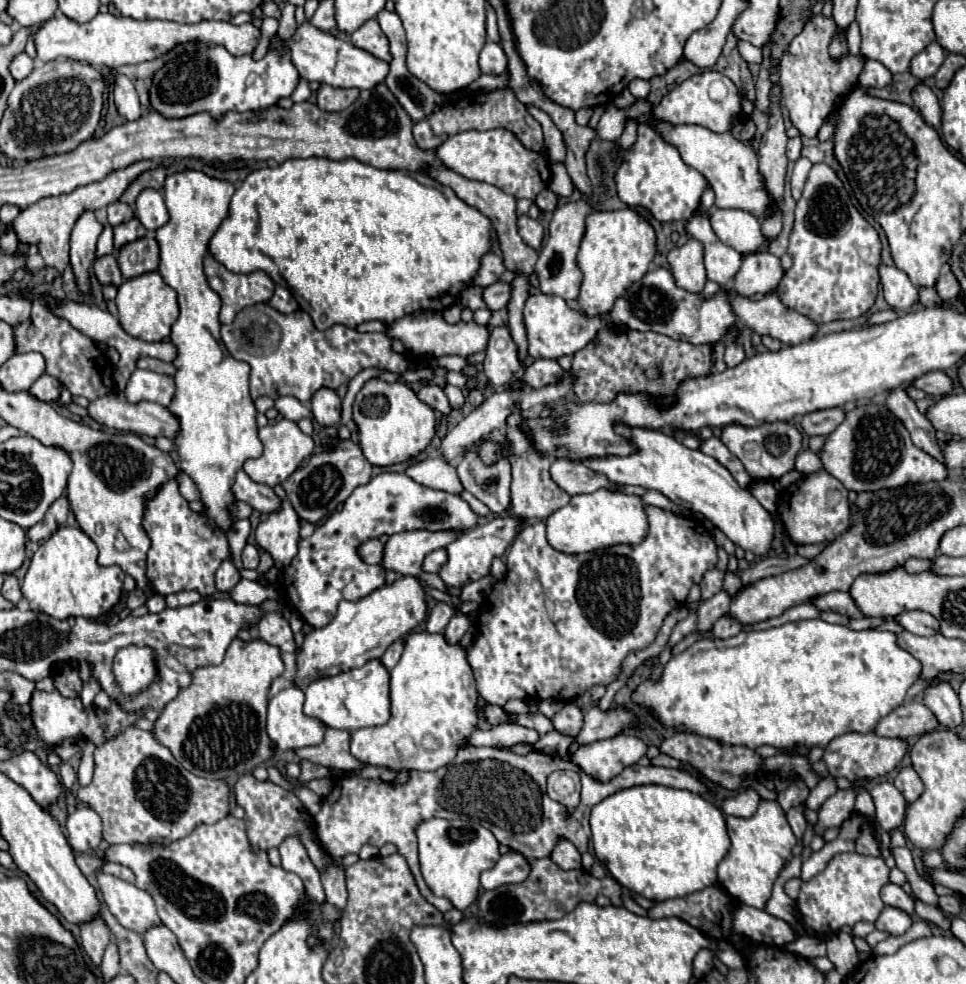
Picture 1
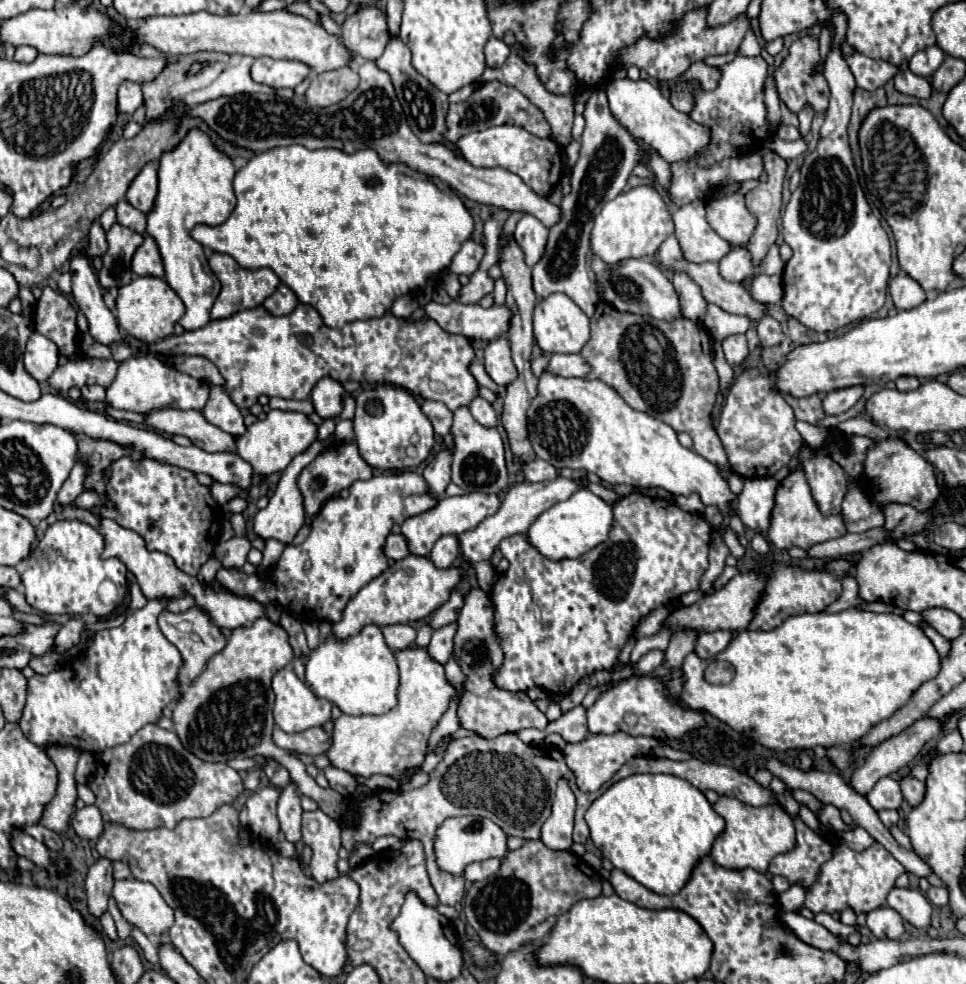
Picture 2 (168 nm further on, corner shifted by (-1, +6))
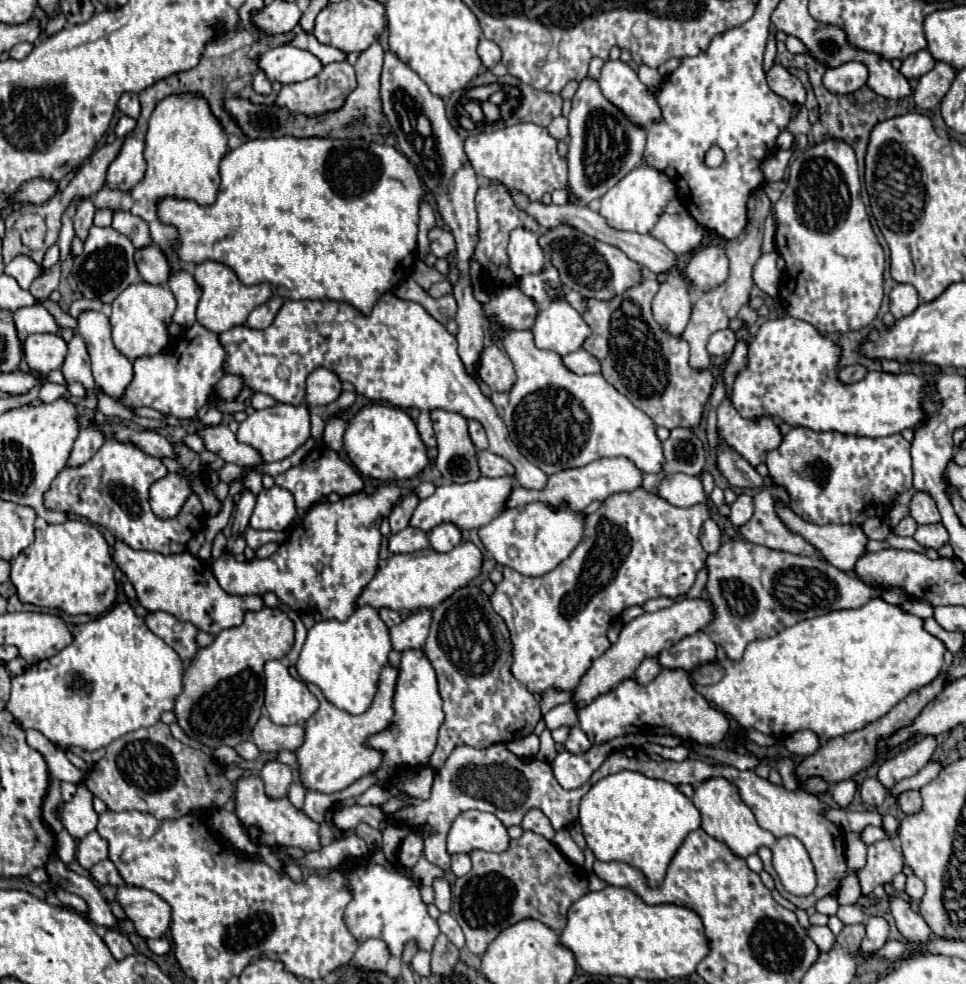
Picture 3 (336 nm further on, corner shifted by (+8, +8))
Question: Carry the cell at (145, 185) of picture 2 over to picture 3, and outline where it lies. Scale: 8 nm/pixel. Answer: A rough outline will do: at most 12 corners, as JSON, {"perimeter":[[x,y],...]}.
{"perimeter":[[127,136],[107,184],[131,190],[145,172],[145,142]]}

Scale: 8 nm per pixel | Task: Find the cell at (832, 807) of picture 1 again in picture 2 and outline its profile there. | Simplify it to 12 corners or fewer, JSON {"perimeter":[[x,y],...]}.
{"perimeter":[[920,718],[884,740],[850,776],[850,788],[868,796],[940,734],[942,722]]}

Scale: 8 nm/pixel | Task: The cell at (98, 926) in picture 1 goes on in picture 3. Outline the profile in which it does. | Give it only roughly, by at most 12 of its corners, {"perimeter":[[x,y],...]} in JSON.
{"perimeter":[[97,830],[77,848],[77,860],[91,868],[107,858],[107,842]]}

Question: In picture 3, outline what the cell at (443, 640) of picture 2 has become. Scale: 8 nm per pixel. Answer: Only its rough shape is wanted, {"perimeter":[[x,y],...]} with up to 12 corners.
{"perimeter":[[423,650],[401,656],[393,718],[367,740],[377,786],[429,764],[443,700]]}

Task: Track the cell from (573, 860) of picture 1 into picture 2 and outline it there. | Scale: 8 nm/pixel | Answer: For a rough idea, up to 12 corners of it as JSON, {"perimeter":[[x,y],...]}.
{"perimeter":[[560,778],[542,826],[550,850],[570,852],[576,796]]}

